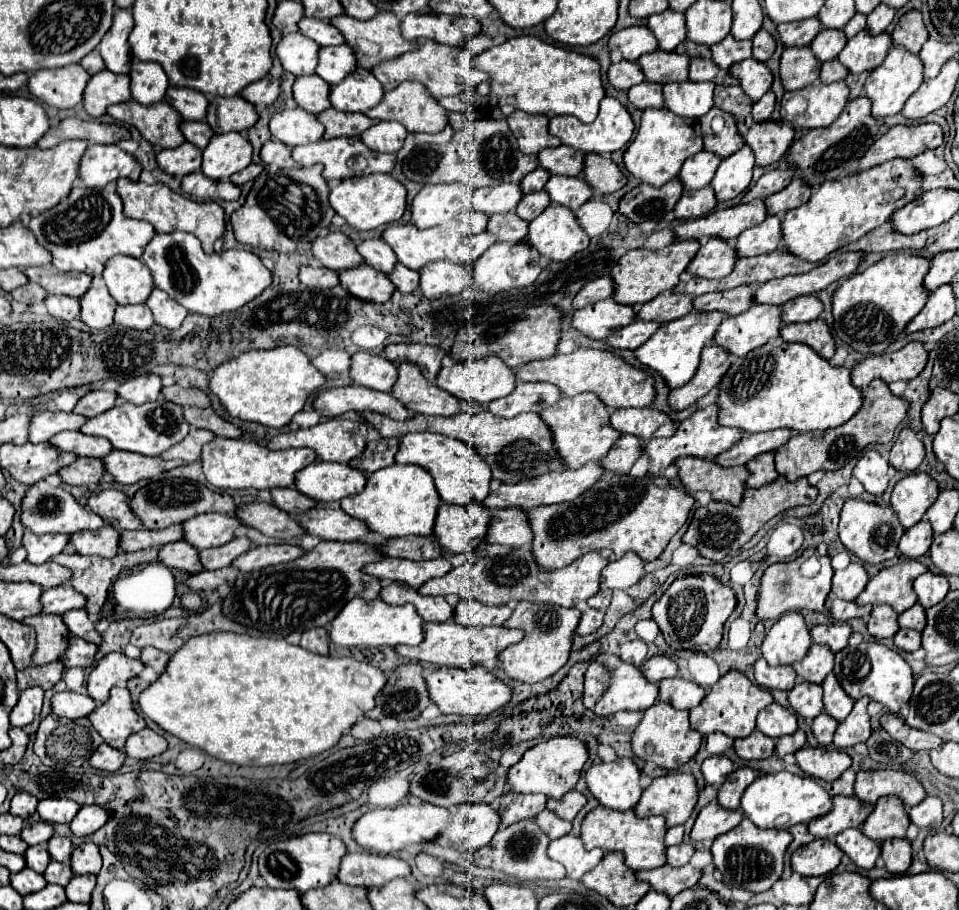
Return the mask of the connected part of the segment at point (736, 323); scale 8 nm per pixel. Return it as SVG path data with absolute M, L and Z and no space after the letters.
M751 305L737 317L725 317L713 343L731 355L743 357L773 337L779 337L779 307Z

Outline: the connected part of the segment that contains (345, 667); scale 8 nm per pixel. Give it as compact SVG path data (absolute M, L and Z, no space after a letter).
M215 633L189 639L173 655L159 679L139 695L139 709L163 731L225 763L295 763L331 749L375 705L375 695L385 681L379 669L351 657L321 657L285 639Z

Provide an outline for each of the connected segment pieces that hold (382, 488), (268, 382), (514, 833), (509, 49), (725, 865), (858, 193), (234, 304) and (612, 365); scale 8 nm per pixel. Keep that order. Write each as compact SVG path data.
M391 465L387 469L379 469L367 477L367 485L363 493L347 497L341 501L341 509L363 521L369 531L379 533L383 537L405 537L405 535L431 535L437 509L439 495L435 491L435 483L427 471L411 465Z
M283 345L267 351L247 351L237 359L217 365L209 377L209 391L219 397L231 417L281 429L303 409L307 397L323 383L325 377L311 365L301 349Z
M523 819L519 823L513 823L509 827L505 827L503 831L497 831L495 837L479 851L471 851L471 853L459 853L455 849L445 849L439 847L435 841L431 843L423 843L423 853L435 855L439 859L457 863L461 867L469 867L469 865L477 865L477 867L491 867L503 873L509 873L513 877L519 877L523 881L535 881L535 879L563 879L567 875L565 867L557 861L553 861L547 855L547 847L549 847L551 839L547 833L543 833L535 821L531 819Z
M537 37L509 39L503 45L495 45L477 55L473 63L491 77L491 105L509 103L525 113L543 113L549 117L567 113L583 123L591 123L605 97L597 59L545 43Z
M747 817L729 833L719 835L713 845L713 861L715 867L721 871L723 881L731 887L747 889L753 893L763 893L773 887L773 883L781 877L783 865L785 865L785 851L789 843L793 841L789 831L777 831L777 829L759 829L755 827Z
M891 159L881 167L823 183L805 205L785 213L781 223L783 245L791 255L799 255L805 261L821 261L839 247L845 247L883 225L891 217L891 211L903 207L903 203L911 203L919 189L921 177L911 167L909 159Z
M157 233L145 247L143 261L149 267L155 287L163 289L187 311L215 317L237 311L257 295L261 295L273 281L271 271L261 259L245 249L227 249L223 253L207 255L199 239L191 233Z
M575 349L569 355L553 355L545 361L531 361L515 369L515 377L517 381L553 383L567 397L573 397L579 393L593 393L611 409L649 407L655 399L653 379L643 369L627 365L621 357L609 351L597 351L597 349Z

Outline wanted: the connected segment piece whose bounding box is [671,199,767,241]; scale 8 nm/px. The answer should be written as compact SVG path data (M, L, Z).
M755 199L745 205L735 205L729 209L713 211L705 217L681 221L671 227L675 239L703 239L703 237L717 237L723 241L737 239L745 229L763 223L767 217L767 209L763 207L761 199Z

